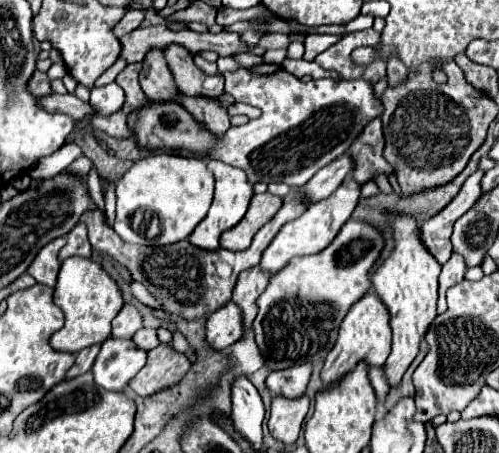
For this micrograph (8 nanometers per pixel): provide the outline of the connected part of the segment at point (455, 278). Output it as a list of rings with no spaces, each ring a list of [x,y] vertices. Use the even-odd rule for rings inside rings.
[[[453,253],[451,259],[443,265],[439,275],[439,301],[437,301],[437,313],[445,311],[445,291],[457,283],[463,281],[465,275],[465,261],[461,255]]]

